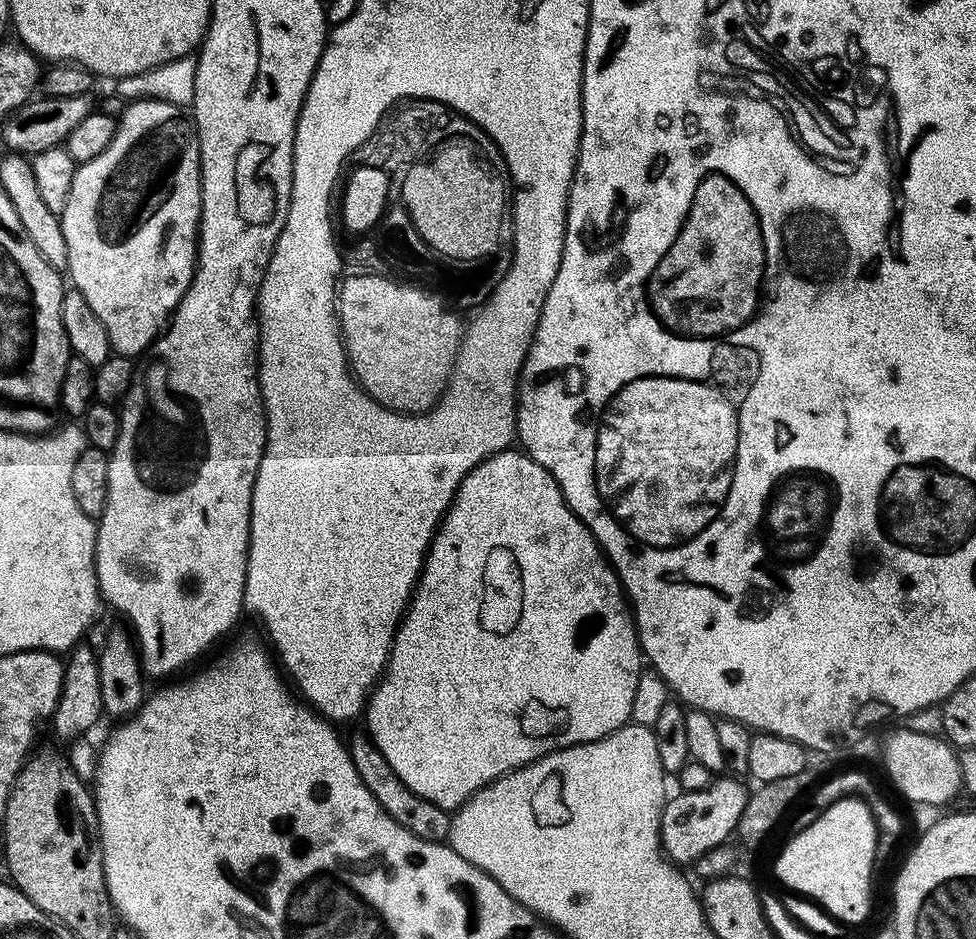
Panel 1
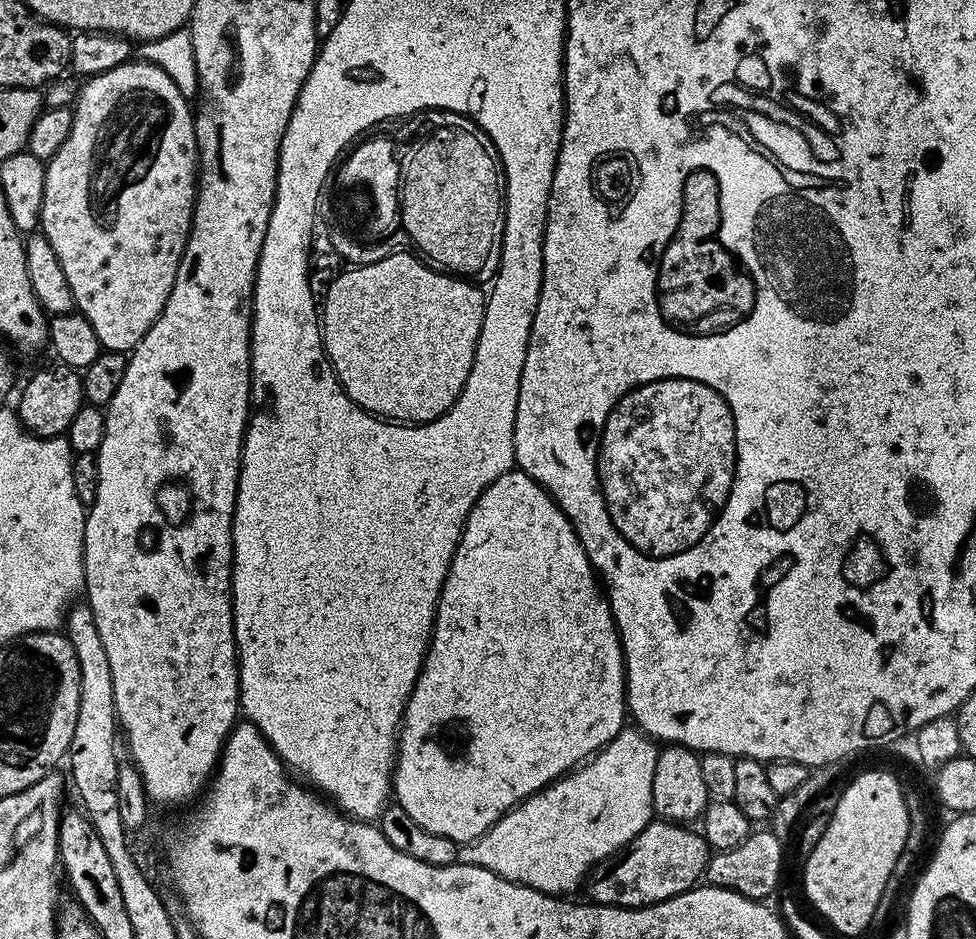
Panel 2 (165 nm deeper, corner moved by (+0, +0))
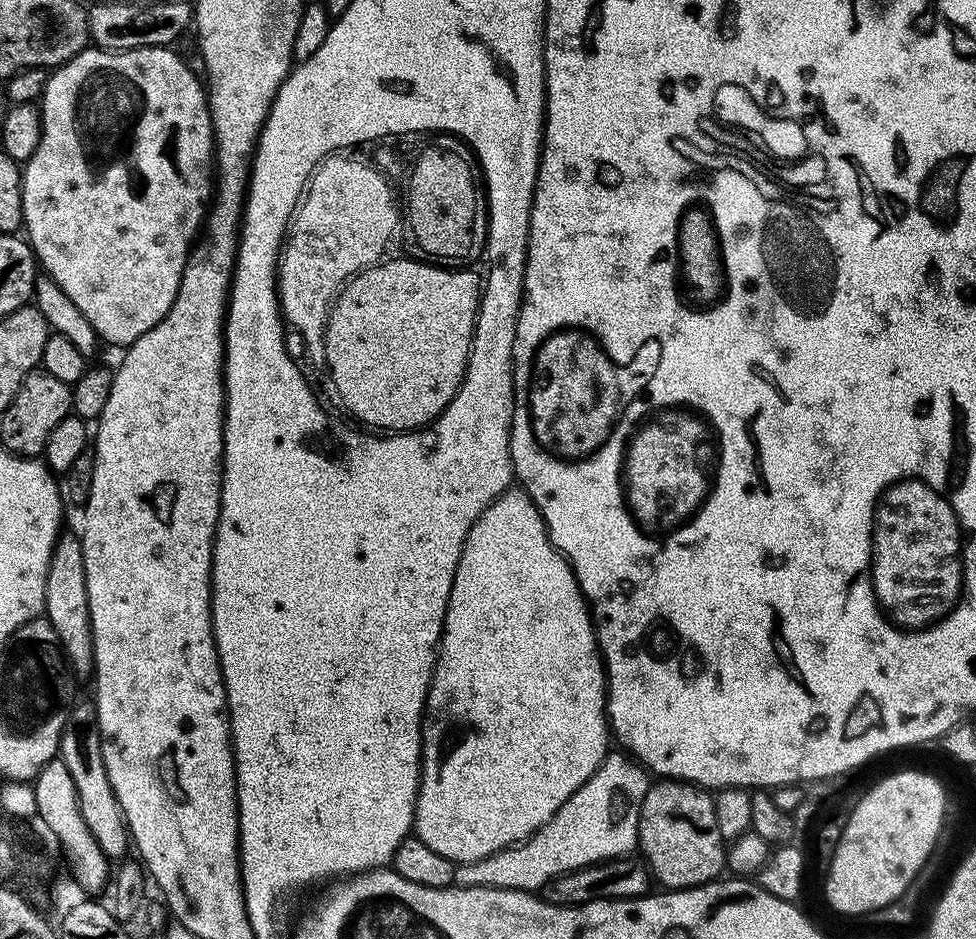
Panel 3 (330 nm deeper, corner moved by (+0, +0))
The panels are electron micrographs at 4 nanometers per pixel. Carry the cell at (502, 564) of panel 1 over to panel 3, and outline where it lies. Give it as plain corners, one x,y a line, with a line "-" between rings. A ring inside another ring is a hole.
513,486
504,492
493,502
487,510
480,515
478,522
470,526
470,534
466,534
466,542
462,546
462,554
458,558
458,570
454,570
454,586
450,590
450,598
446,606
446,618
444,619
444,632
440,636
440,647
436,653
436,668
432,671
432,684
428,688
428,701
424,703
424,720
420,723
420,793
416,796
416,819
414,821
415,839
426,842
430,850
442,854
442,858
451,860
453,864
473,864
482,858
492,856
504,848
510,848
513,844
520,844
529,840
585,782
598,770
598,766
609,755
608,740
610,744
610,725
608,722
608,685
604,675
604,661
600,654
600,645
596,642
596,625
592,622
592,613
588,601
584,599
582,590
576,581
576,575
566,559
554,545
548,536
548,527
544,525
542,514
538,506
528,496
528,493
519,486

